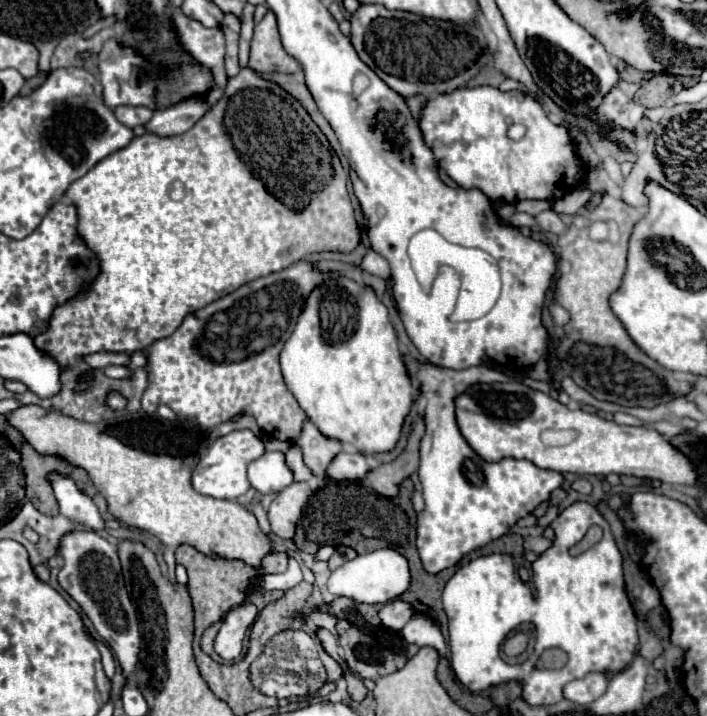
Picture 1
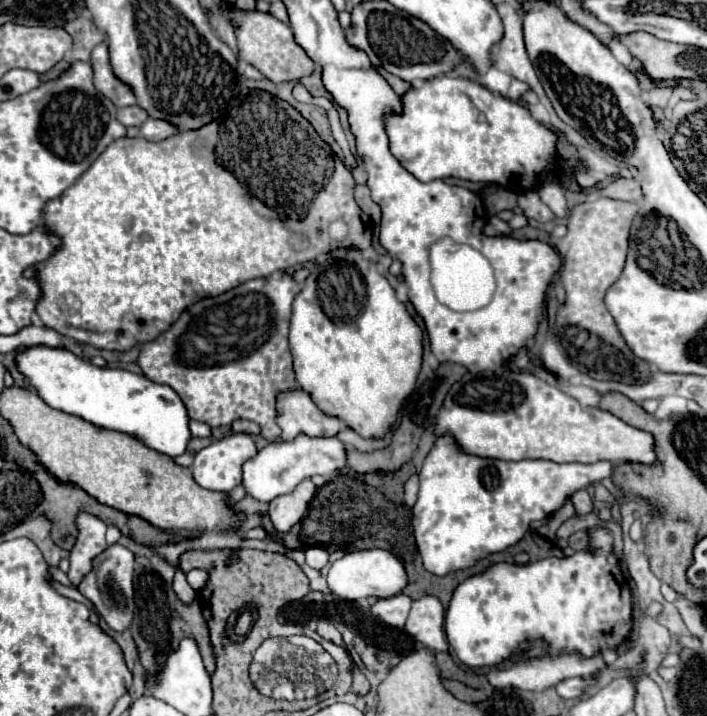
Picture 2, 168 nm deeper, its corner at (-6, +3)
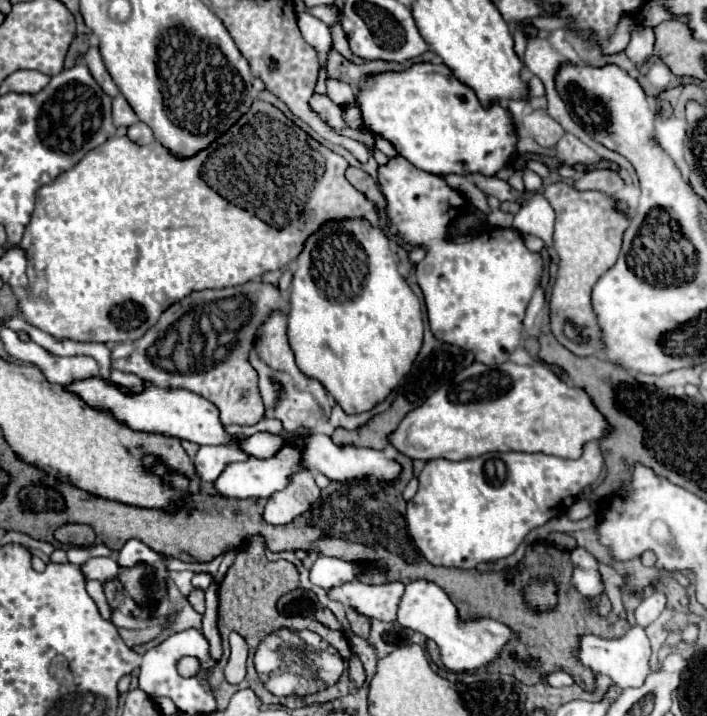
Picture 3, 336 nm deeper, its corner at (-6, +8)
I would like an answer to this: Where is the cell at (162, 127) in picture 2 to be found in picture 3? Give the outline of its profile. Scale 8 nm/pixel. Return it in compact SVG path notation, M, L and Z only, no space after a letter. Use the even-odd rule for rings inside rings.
M138 122L128 128L128 138L132 138L138 144L150 144L154 140L154 134L152 134L150 126L146 126L144 122Z

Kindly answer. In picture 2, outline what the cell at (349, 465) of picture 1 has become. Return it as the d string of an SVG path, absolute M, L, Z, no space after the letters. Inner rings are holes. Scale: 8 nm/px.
M298 435L292 441L274 441L260 449L242 467L242 485L248 495L270 503L274 497L294 491L294 487L312 475L328 475L346 465L346 447L336 437L308 437Z

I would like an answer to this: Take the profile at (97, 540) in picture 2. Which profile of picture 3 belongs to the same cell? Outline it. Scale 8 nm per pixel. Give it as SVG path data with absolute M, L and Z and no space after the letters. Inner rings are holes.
M94 556L90 560L86 560L84 564L80 564L80 570L84 574L86 580L112 580L118 576L118 564L112 558L102 558L102 556Z

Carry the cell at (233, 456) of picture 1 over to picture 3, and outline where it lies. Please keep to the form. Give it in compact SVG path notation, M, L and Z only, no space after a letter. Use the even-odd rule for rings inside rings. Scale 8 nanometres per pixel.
M238 442L200 446L200 450L194 458L194 466L196 466L198 476L204 482L216 482L228 464L234 464L234 462L240 462L246 458L248 458L248 454L240 448Z

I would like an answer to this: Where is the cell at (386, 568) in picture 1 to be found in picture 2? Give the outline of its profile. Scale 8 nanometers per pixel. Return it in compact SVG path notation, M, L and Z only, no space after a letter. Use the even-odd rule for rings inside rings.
M384 549L352 551L330 565L326 581L330 591L346 601L360 601L366 597L384 599L384 597L402 593L402 589L406 587L406 571L404 571L404 565L390 551L384 551Z

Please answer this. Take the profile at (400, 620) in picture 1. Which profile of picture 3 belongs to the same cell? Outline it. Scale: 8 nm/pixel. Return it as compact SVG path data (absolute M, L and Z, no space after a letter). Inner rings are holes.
M348 582L330 590L330 598L354 608L358 614L382 622L396 622L398 606L404 596L402 582L390 582L382 586L368 586L362 582Z

